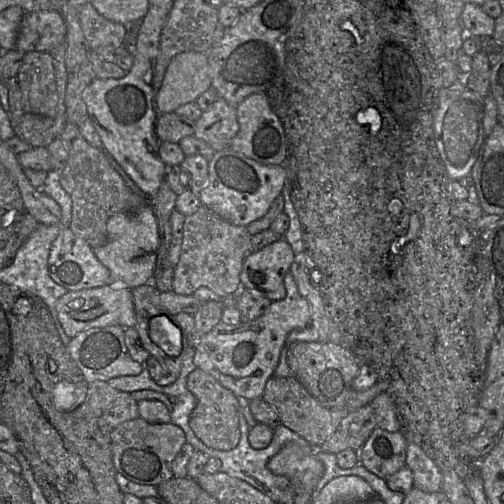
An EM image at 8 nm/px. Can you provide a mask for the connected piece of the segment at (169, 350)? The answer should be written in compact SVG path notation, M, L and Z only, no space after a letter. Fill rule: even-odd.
M158 314L149 319L148 336L167 355L182 355L183 335L179 327L165 314Z

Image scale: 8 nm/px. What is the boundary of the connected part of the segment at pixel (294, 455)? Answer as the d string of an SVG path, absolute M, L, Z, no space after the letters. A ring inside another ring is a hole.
M295 442L284 445L279 452L267 462L267 468L276 475L285 476L298 493L312 494L324 473L324 465L316 455L313 446L300 446Z

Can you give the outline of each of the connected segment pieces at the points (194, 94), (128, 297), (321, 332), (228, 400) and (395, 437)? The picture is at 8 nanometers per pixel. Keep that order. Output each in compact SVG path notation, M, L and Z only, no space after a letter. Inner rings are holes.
M181 52L171 59L166 69L161 87L155 95L155 109L159 114L174 112L180 105L194 102L201 93L210 88L207 53Z
M104 285L96 288L68 291L58 300L56 310L61 327L70 338L91 328L110 325L127 328L135 327L136 324L132 292L126 286Z
M303 251L295 255L290 272L295 279L300 295L309 303L311 311L310 325L316 329L319 341L329 342L331 325L329 325L329 318L326 317L327 312L322 294L317 286L320 281L320 278L318 278L319 271L307 252Z
M197 367L188 375L187 388L196 399L195 408L189 417L189 425L197 438L207 447L216 450L234 448L240 437L237 415L241 411L242 400L212 375Z
M375 427L357 452L357 461L369 472L380 478L387 478L405 466L407 441L401 431L390 432Z

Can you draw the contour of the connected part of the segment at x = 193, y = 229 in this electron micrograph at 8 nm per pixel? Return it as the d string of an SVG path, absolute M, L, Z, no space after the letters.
M200 204L193 214L184 219L181 252L174 266L172 291L192 295L197 288L207 287L218 299L235 297L242 288L240 273L251 236L246 226L232 224Z

